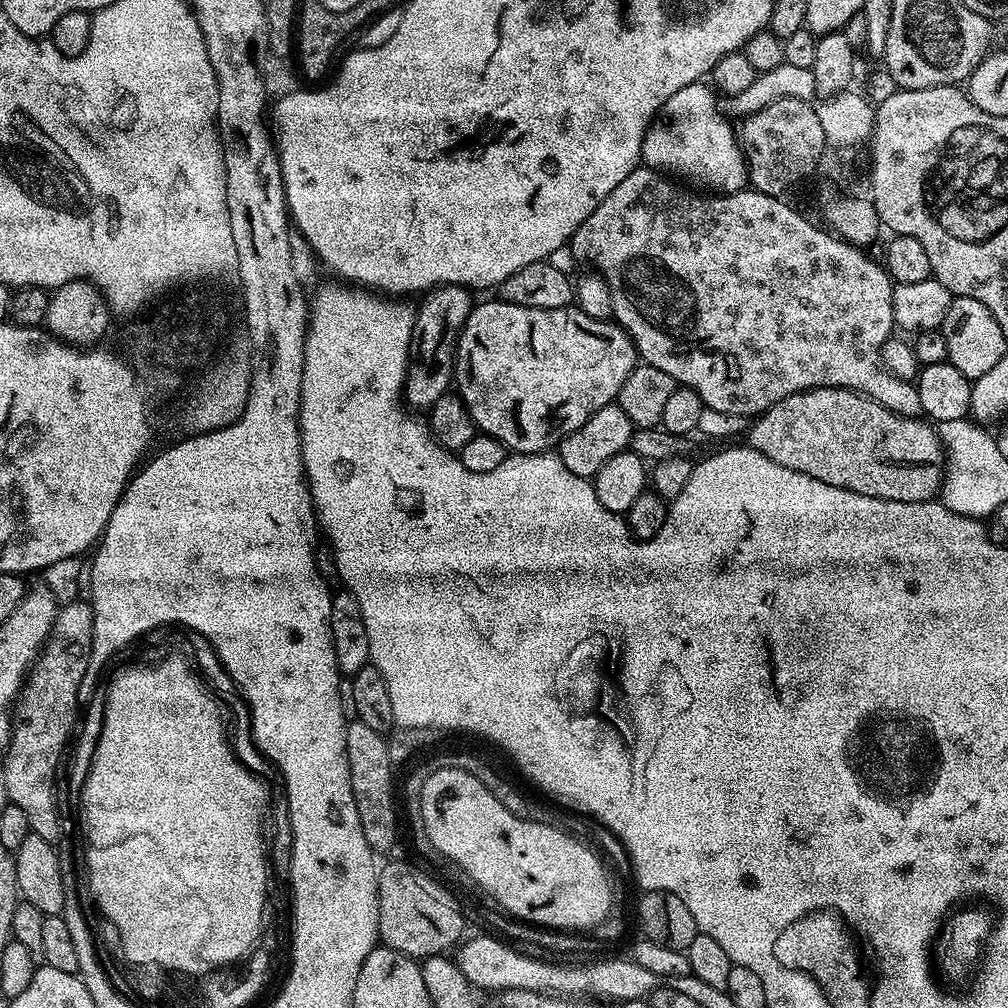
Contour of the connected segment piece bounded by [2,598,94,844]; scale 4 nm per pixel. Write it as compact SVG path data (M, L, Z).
M79 598L72 604L65 604L56 613L56 621L47 643L36 659L28 674L25 686L18 698L14 710L12 739L8 742L8 751L3 757L4 776L2 783L6 786L9 801L18 806L18 810L26 813L29 829L38 838L46 838L46 842L56 844L61 839L60 812L56 809L56 767L65 748L69 747L68 735L76 724L76 707L78 707L78 686L82 686L82 678L86 674L86 666L90 662L92 643L94 642L94 614L91 603Z

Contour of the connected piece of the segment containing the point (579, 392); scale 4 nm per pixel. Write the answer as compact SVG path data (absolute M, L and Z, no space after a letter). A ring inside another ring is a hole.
M499 298L473 307L456 341L455 354L456 363L452 366L455 395L463 401L477 429L502 442L512 454L555 449L586 418L619 397L622 382L626 382L638 363L631 338L612 320L595 320L576 306L538 310L514 306Z

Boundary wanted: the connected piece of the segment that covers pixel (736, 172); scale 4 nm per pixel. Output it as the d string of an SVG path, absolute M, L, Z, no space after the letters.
M707 83L682 86L652 119L642 142L641 161L669 177L685 176L688 180L697 180L716 194L745 191L748 167L737 133L733 125L731 128L728 124L731 124L729 117L720 110L717 93Z

